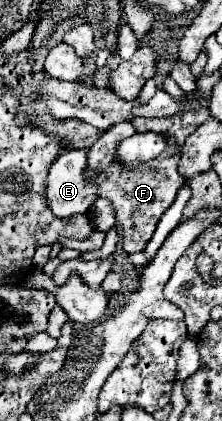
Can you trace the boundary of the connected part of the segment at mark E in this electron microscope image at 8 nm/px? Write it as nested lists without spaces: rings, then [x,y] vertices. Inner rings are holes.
[[[86,149],[64,151],[48,175],[46,199],[56,217],[72,217],[76,213],[88,213],[98,199],[98,185],[88,181],[86,173]]]

